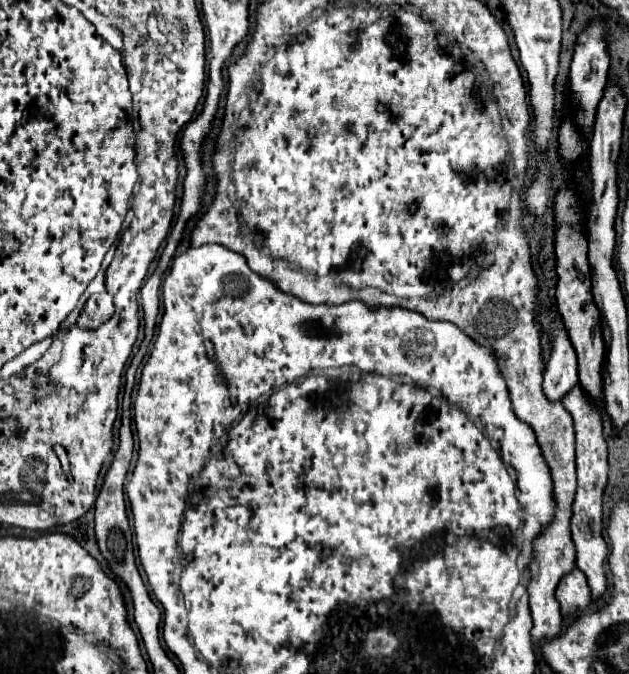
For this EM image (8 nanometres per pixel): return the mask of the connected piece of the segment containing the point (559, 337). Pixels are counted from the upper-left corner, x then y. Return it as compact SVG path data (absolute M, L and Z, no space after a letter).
M565 328L553 330L553 352L547 360L543 378L543 392L549 400L561 400L575 384L577 378L577 356L567 338Z

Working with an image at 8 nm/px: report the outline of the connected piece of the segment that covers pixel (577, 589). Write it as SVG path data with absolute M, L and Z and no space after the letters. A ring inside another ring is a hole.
M575 568L571 574L565 574L555 590L555 598L561 604L563 616L585 610L591 600L591 590L587 586L585 574L579 568Z

